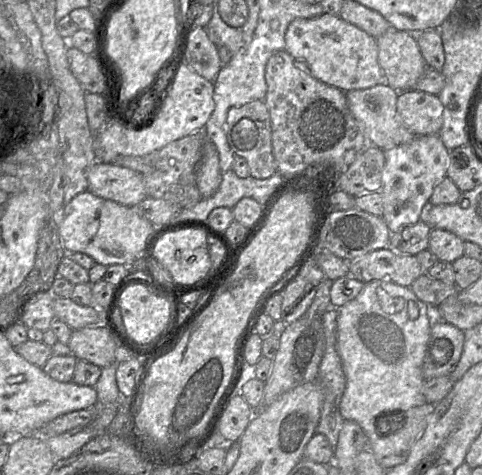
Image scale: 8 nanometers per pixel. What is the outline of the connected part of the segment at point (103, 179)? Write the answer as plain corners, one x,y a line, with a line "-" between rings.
96,161
89,168
88,190
128,207
136,206
147,197
142,174
102,161

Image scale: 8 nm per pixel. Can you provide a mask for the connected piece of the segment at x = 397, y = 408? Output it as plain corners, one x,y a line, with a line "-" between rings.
373,280
371,282
365,283
362,291
358,294
356,298
349,301
345,305
337,308
338,315
337,315
337,339
336,339
336,350
340,357
343,372
346,379
346,387
344,393
342,395
339,409
341,416
344,420
354,421
356,422
364,431
366,436
369,435
378,435
377,433
377,423
379,423
381,431
384,433
383,436
387,436
388,433
386,431
386,427
389,426
391,423
388,421
383,421
386,418
391,417
384,417
379,421
379,418
384,414
399,414
399,412
406,412
410,408
424,405
427,403
426,398
423,393
423,386
425,383
425,379
423,376
423,363
426,354
426,349
428,346
428,342
430,339
430,330
431,325
436,318
433,315
433,310
424,302
422,302
411,290
410,287
403,287
393,283
390,280

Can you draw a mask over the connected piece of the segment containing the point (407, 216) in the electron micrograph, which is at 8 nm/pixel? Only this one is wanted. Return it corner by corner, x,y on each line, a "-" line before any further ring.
438,134
415,136
408,144
384,150
385,165
382,172
381,195
383,216
390,233
420,221
424,206
429,202
436,185
447,176
449,150

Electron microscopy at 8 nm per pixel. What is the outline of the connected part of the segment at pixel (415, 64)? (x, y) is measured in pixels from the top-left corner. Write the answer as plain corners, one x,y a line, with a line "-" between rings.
392,28
376,38
383,81
398,92
415,89
427,66
416,35

